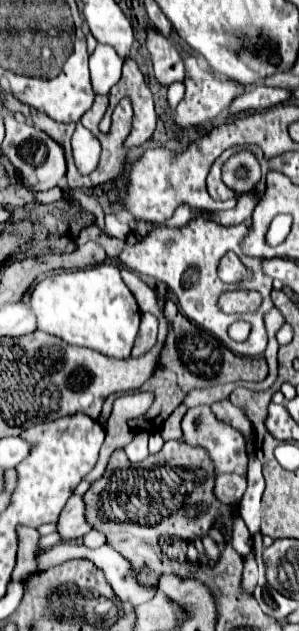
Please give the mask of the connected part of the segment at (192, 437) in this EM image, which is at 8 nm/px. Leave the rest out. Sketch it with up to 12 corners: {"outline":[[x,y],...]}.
{"outline":[[192,408],[184,442],[208,450],[216,472],[244,474],[242,434]]}

